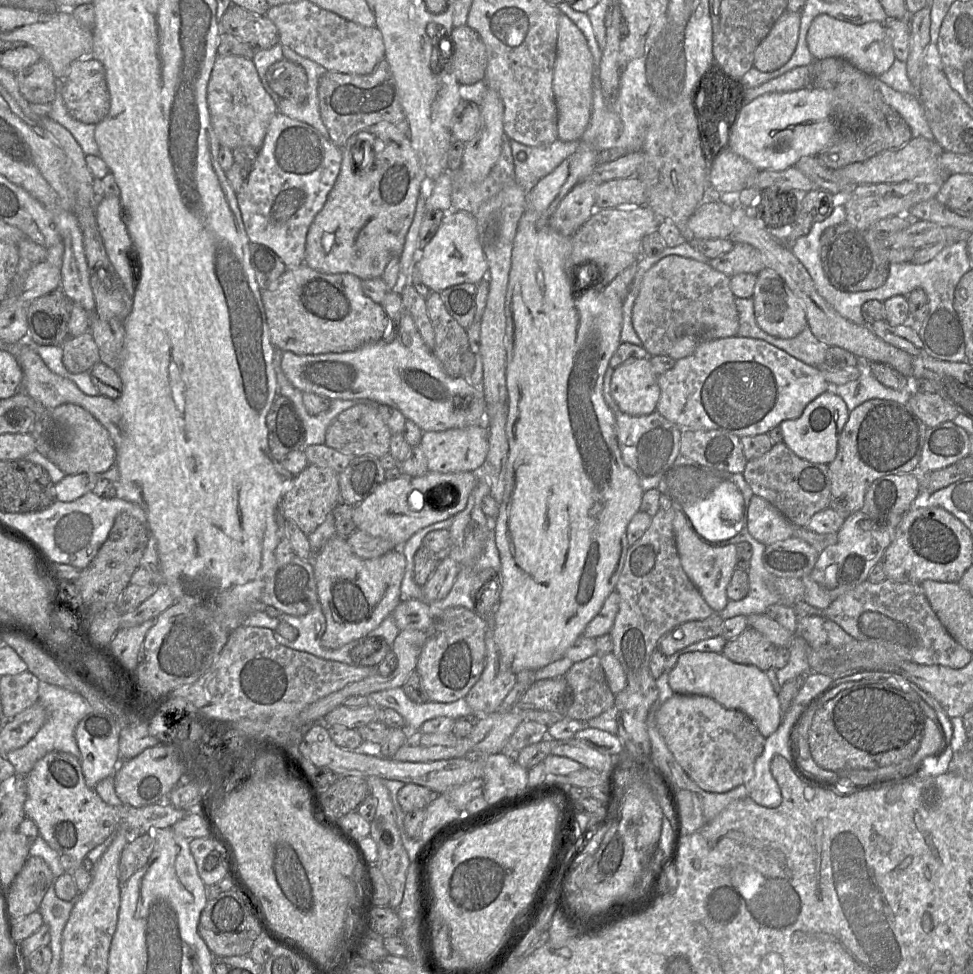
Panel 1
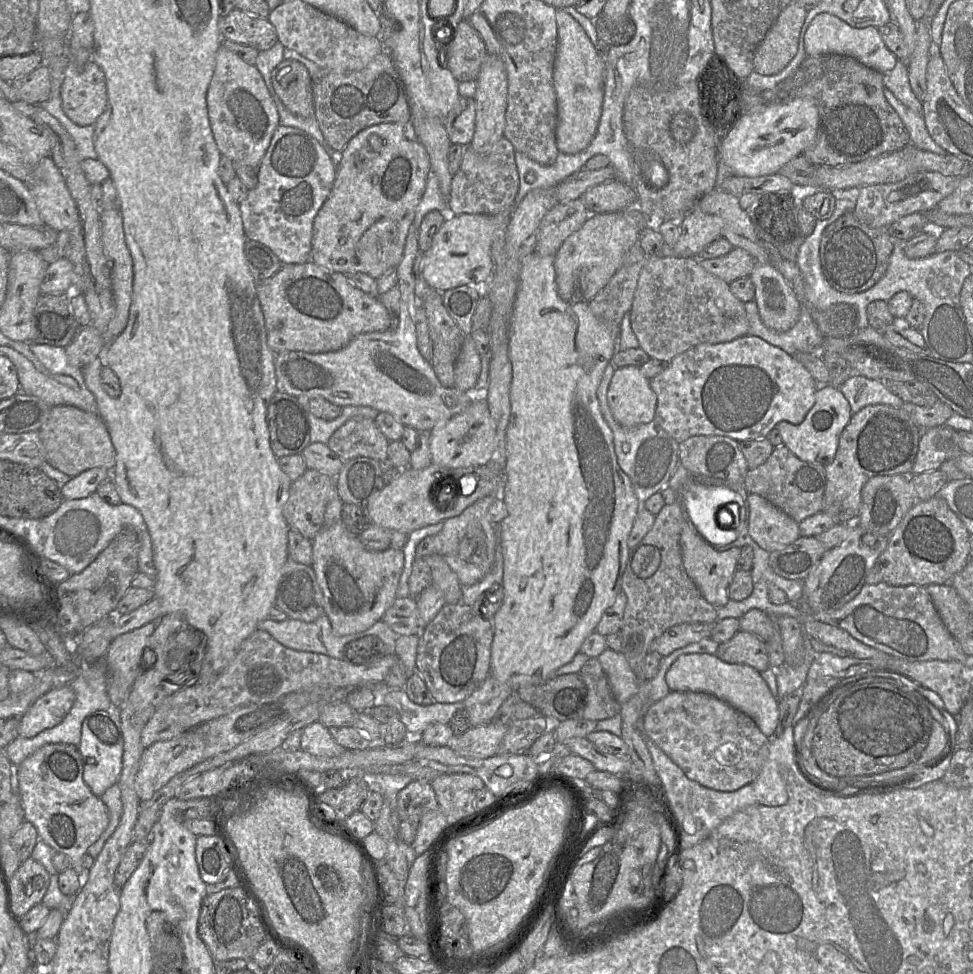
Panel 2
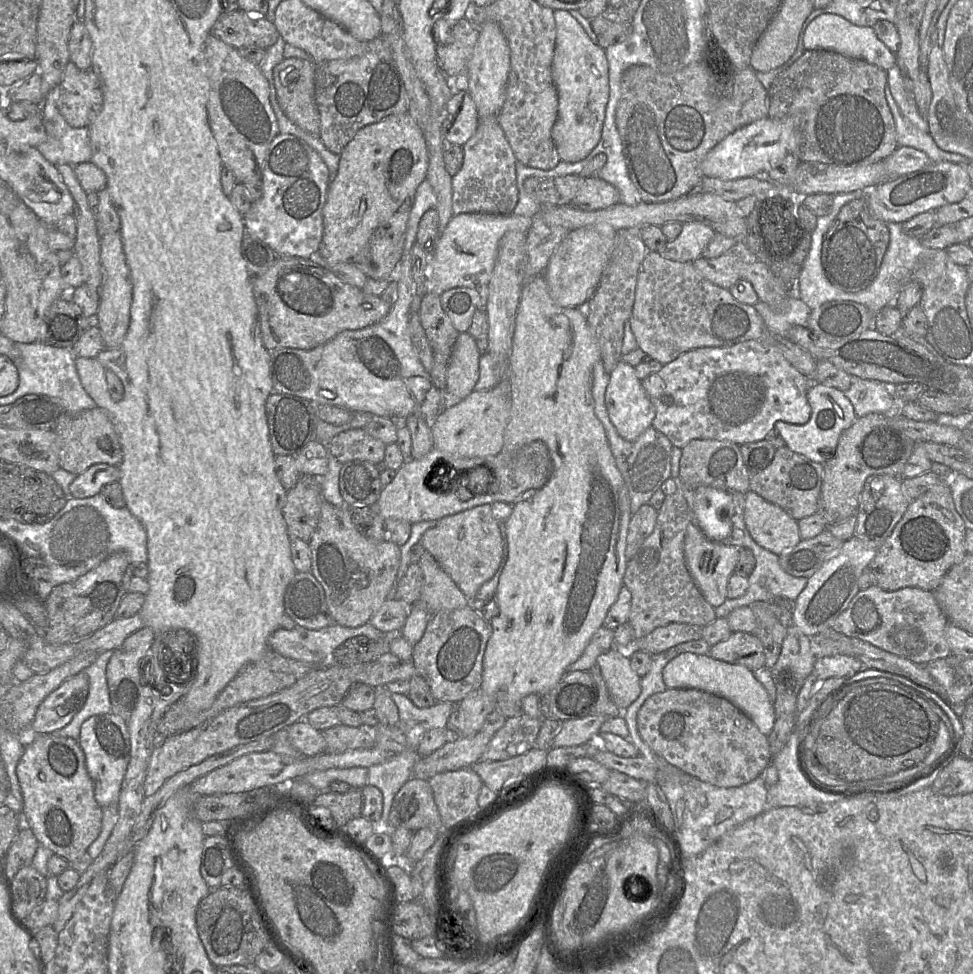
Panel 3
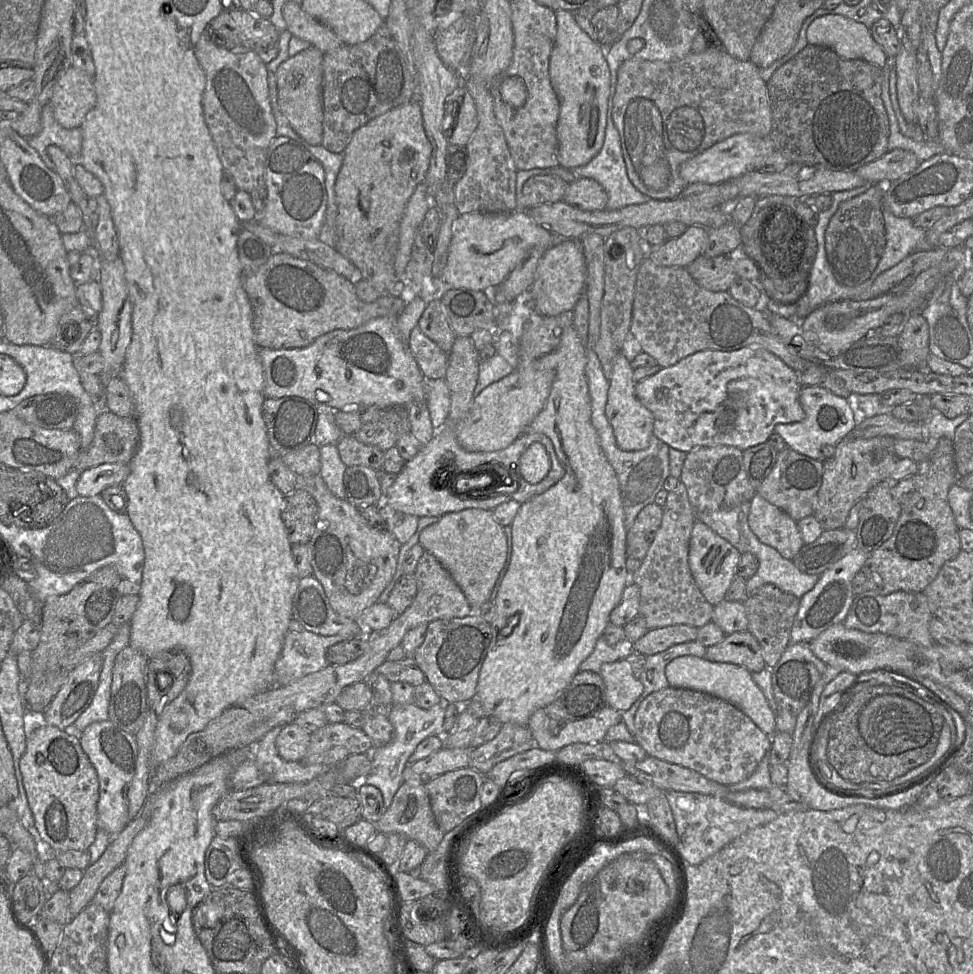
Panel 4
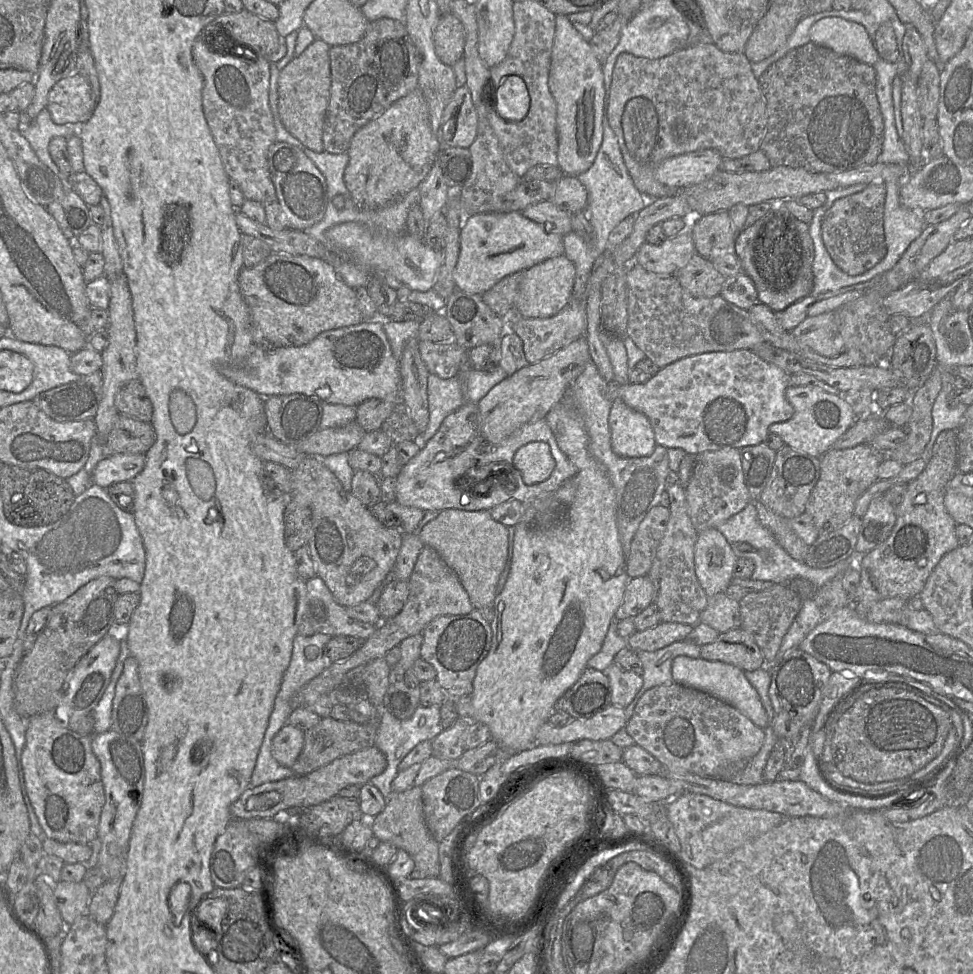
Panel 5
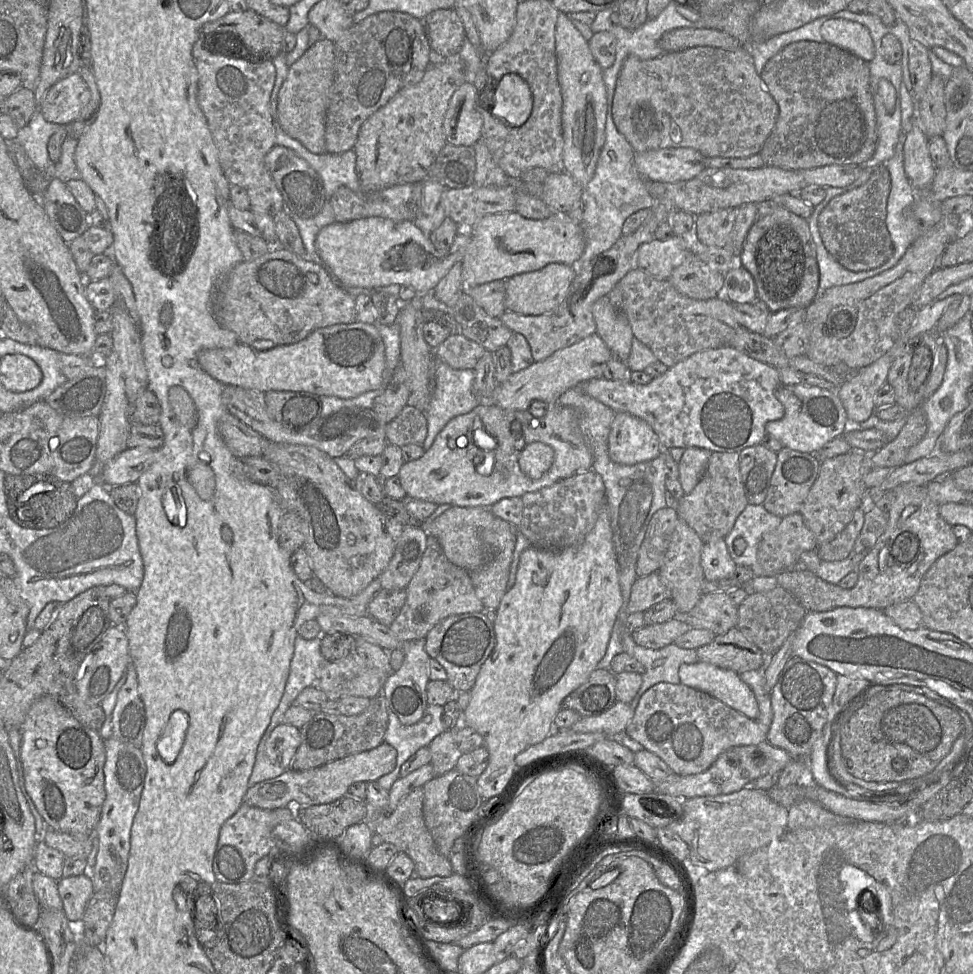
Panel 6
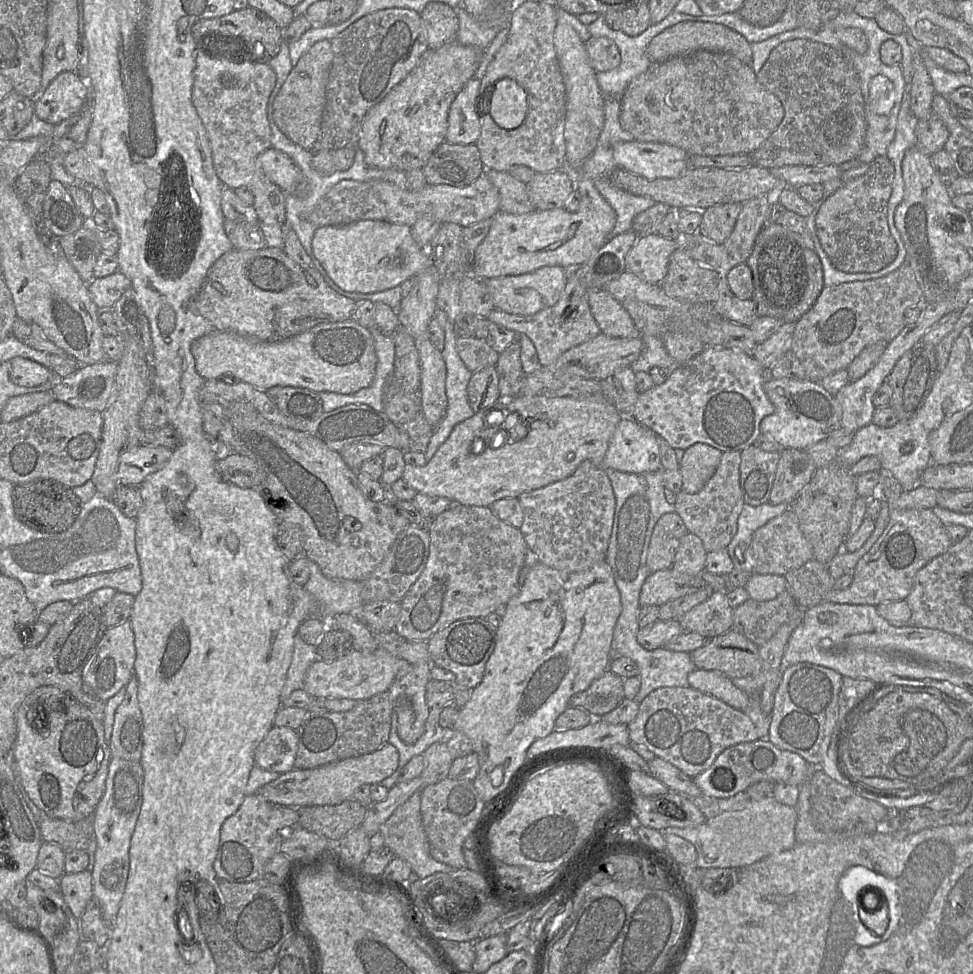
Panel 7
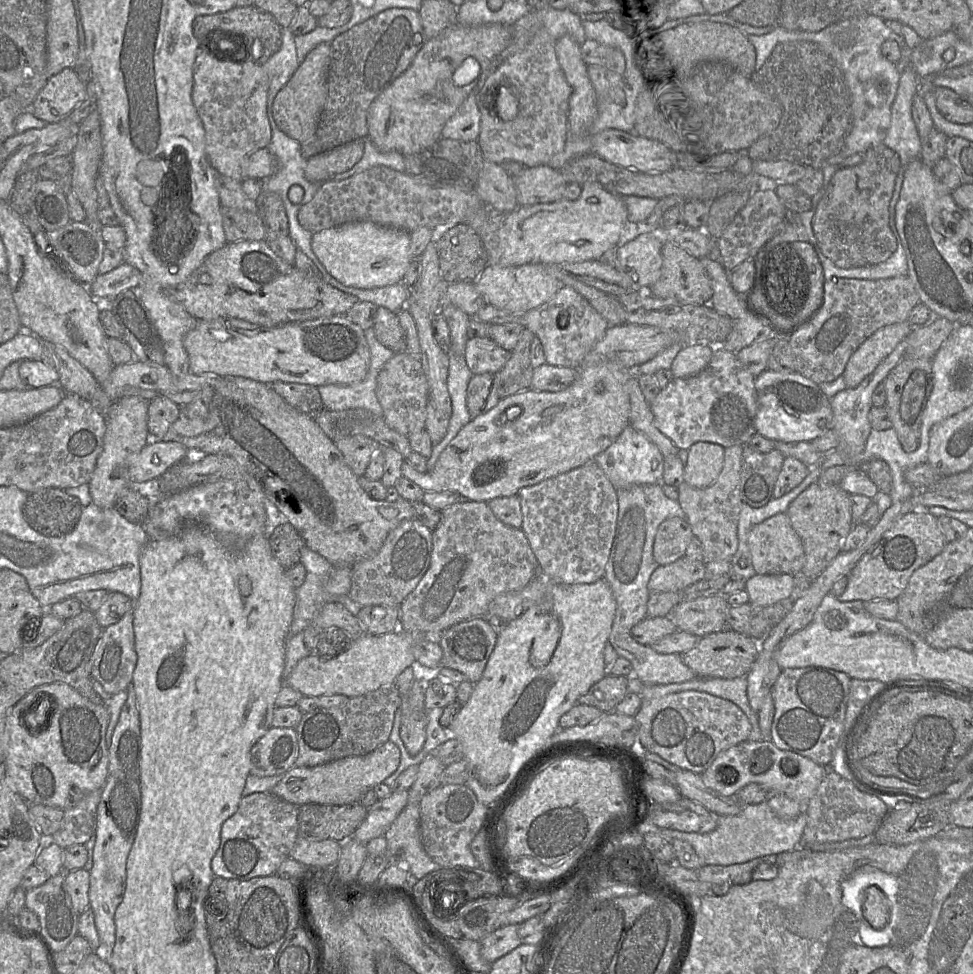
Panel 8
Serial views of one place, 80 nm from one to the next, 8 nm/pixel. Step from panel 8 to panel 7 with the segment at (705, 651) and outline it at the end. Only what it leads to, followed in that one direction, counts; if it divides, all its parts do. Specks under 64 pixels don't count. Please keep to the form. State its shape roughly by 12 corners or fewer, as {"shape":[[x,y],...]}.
{"shape":[[732,628],[689,654],[697,669],[751,676],[759,646]]}

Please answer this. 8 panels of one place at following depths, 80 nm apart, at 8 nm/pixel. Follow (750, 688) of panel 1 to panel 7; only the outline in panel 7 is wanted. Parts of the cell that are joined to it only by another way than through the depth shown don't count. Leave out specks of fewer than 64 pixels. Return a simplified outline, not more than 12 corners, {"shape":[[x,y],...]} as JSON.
{"shape":[[695,669],[688,684],[744,711],[749,697],[717,671]]}

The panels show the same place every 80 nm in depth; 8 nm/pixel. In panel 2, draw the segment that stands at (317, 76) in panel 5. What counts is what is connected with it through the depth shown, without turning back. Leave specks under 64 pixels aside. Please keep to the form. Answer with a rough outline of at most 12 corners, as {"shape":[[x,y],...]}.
{"shape":[[283,59],[271,82],[291,113],[315,116],[312,78]]}

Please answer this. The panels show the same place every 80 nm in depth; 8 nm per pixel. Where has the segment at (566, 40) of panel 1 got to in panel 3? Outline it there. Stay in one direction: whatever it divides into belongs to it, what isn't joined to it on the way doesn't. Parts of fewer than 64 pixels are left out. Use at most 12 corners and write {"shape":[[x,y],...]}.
{"shape":[[554,10],[552,139],[578,162],[598,144],[609,98],[605,49]]}

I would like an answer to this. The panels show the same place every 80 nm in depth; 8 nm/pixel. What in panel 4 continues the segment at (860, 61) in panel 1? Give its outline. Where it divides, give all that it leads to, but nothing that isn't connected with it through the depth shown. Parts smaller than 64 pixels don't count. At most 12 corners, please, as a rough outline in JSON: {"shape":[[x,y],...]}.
{"shape":[[842,15],[816,18],[810,45],[880,68],[890,59],[868,27]]}

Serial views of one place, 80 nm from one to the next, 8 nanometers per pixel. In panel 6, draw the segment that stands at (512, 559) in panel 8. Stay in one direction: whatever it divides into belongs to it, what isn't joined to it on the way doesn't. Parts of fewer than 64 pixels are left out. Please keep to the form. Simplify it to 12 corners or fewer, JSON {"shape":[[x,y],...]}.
{"shape":[[428,535],[389,626],[424,640],[451,615],[484,612],[470,572]]}

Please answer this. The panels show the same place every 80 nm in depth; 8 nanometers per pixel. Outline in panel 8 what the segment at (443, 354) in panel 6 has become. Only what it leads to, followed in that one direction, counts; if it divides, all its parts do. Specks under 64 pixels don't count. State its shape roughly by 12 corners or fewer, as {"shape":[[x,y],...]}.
{"shape":[[489,337],[470,338],[464,359],[473,375],[498,373],[511,351]]}

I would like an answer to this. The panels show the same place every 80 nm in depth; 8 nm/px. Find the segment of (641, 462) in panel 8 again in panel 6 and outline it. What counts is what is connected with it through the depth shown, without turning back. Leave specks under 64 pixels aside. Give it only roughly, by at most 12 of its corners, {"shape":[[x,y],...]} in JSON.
{"shape":[[615,413],[610,459],[634,465],[663,447],[644,420]]}

